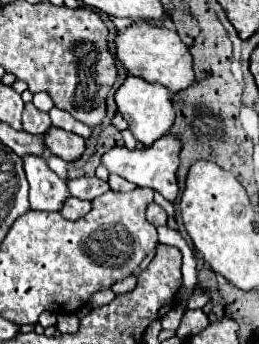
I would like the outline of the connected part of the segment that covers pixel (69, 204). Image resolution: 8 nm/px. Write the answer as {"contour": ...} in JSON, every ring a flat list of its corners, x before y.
{"contour":[[67,198,63,202,63,208,59,210,59,214,65,216,67,220,79,220,89,210,91,210,91,202,85,202,85,200,79,200,79,198]]}

